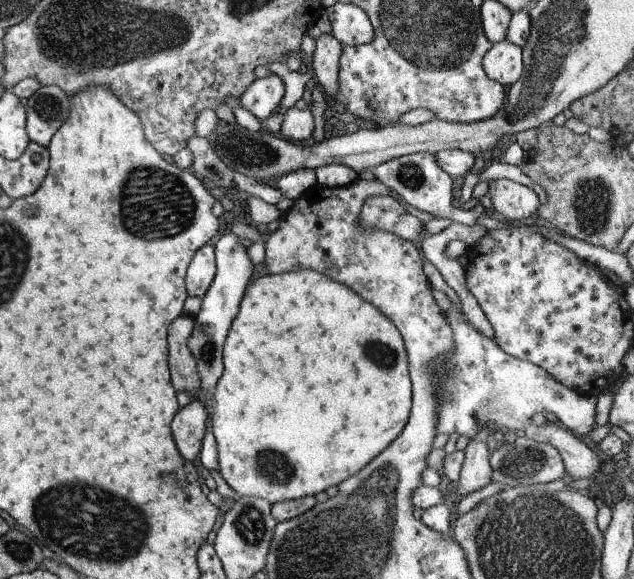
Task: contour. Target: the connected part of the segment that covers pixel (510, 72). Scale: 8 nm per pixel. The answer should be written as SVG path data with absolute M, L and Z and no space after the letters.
M503 41L491 44L483 54L481 65L486 76L502 86L508 86L520 78L523 71L521 48Z

